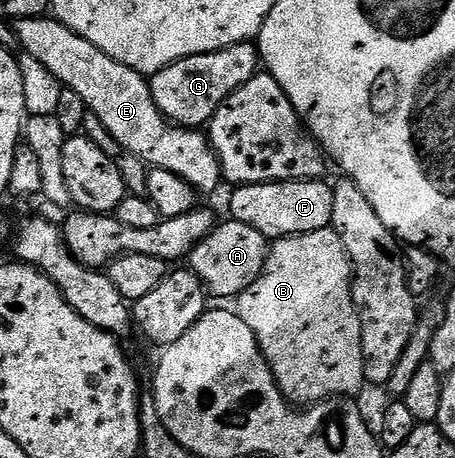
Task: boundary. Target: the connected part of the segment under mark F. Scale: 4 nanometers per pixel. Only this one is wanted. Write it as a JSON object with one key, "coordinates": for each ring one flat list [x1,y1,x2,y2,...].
{"coordinates":[[324,179,276,180,270,184,243,184,232,189,228,215,234,220,259,230,270,241,283,236,298,236,311,230,323,230,331,225,333,189]]}

